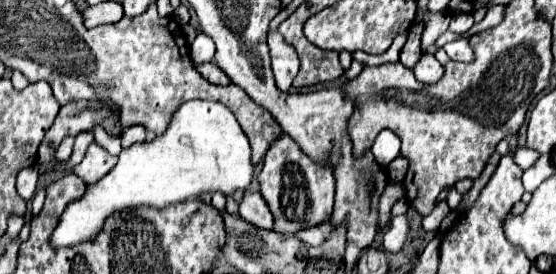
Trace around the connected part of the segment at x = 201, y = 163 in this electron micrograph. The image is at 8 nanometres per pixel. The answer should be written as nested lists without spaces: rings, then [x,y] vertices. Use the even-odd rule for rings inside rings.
[[[212,100],[184,102],[172,114],[164,134],[122,148],[116,166],[98,182],[88,184],[82,198],[66,206],[52,230],[50,246],[64,248],[92,242],[102,232],[106,220],[126,208],[152,206],[164,210],[166,206],[200,198],[200,194],[206,192],[224,192],[232,196],[238,190],[246,192],[252,178],[252,148],[230,108]]]

